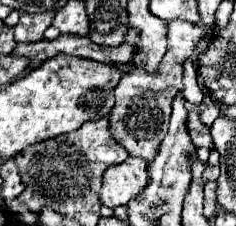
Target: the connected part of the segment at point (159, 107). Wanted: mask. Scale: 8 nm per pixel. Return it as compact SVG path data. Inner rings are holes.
M172 20L168 24L168 52L164 54L156 74L142 70L142 66L132 66L122 76L122 90L114 90L116 104L110 112L110 132L128 150L130 156L144 158L148 164L154 160L158 146L168 130L168 120L172 112L172 100L182 92L182 66L194 54L196 44L210 32L210 26L190 24L182 20Z

